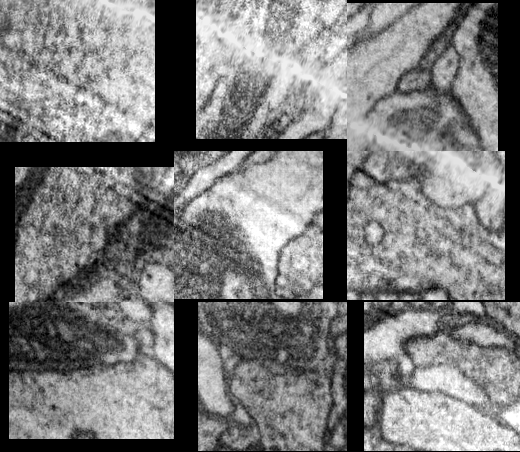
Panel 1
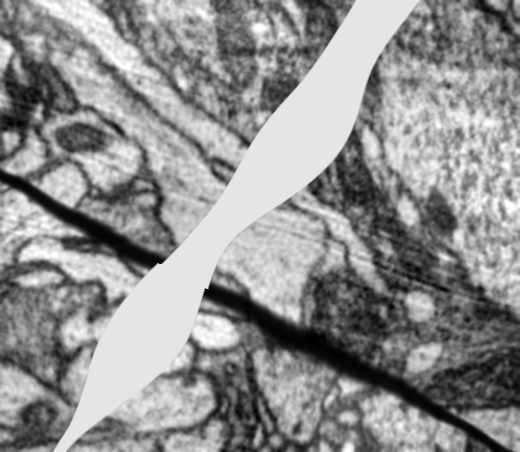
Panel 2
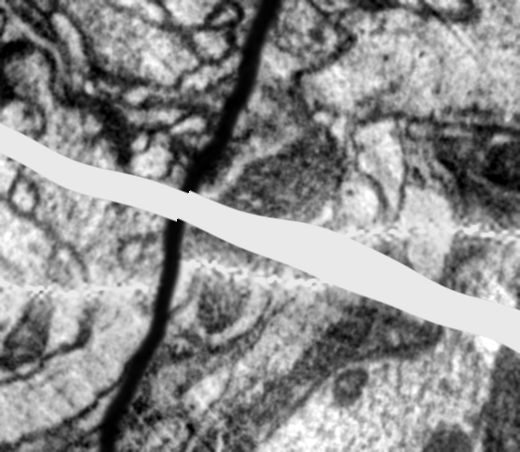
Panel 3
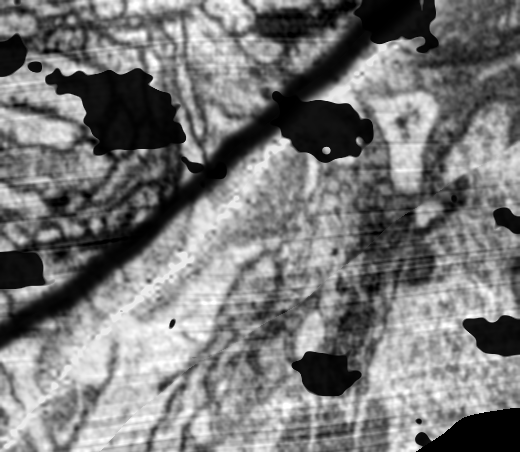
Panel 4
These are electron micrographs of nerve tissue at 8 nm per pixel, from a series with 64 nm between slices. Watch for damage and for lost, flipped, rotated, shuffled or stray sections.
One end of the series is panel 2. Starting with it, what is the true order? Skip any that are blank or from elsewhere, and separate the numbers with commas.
2, 1, 4, 3

